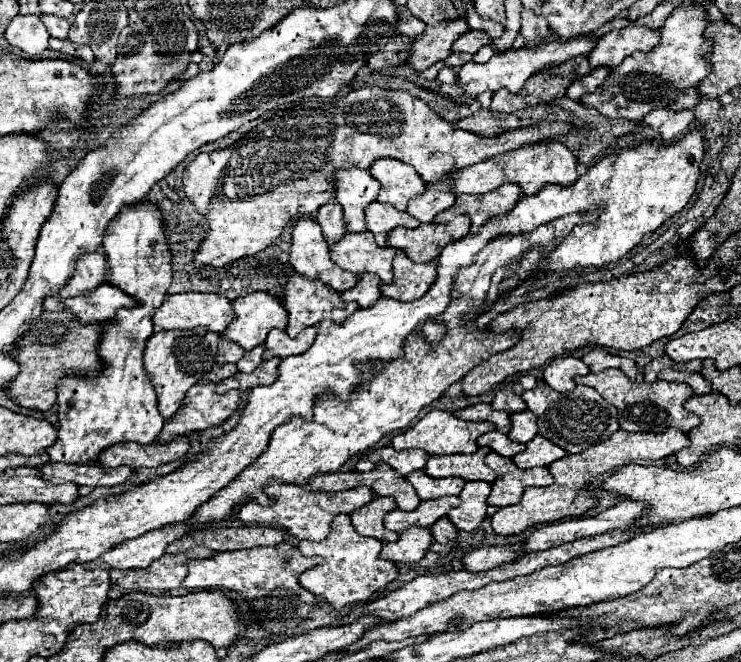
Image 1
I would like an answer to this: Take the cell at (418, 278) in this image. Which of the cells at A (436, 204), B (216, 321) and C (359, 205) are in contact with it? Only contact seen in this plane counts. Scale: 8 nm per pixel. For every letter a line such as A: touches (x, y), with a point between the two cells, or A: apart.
A: apart
B: apart
C: apart

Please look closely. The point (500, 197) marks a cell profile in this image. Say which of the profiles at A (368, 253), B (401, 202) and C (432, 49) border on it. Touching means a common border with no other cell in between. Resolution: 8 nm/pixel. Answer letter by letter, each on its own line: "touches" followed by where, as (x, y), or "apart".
A: apart
B: apart
C: apart

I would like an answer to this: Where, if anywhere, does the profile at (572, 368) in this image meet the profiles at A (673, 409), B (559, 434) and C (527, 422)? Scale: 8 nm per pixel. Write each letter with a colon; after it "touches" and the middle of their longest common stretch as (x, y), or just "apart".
A: touches (579, 376)
B: touches (555, 389)
C: apart

